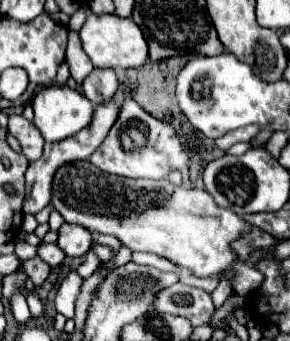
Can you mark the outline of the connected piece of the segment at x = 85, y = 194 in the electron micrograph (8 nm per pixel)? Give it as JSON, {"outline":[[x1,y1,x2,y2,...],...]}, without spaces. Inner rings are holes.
{"outline":[[72,161,72,163,66,163,66,165,62,165,62,167,56,169,54,181,52,181,52,201,50,201,50,203,52,203,52,207,64,217,66,223,78,223,78,225,82,225,84,229,88,229,90,233,106,233,106,235,112,235,112,237,120,239,122,245,130,247,132,251,148,251,148,253,156,253,156,255,160,255,160,257,166,257,166,259,174,261,176,265,190,269,196,277,210,277,210,275,218,275,218,273,230,269,230,263,232,263,234,259,238,259,238,257,234,255,234,251,230,249,230,243,236,241,244,231,250,229,250,225,244,223,236,213,230,213,230,209,218,207,218,205,214,203,214,199,210,197,210,193,206,193,206,191,202,191,202,189,182,189,182,187,172,185,170,181,126,179,126,177,118,177,118,175,106,175,106,173,100,173,98,169,94,169,94,165,92,165,90,161]]}

